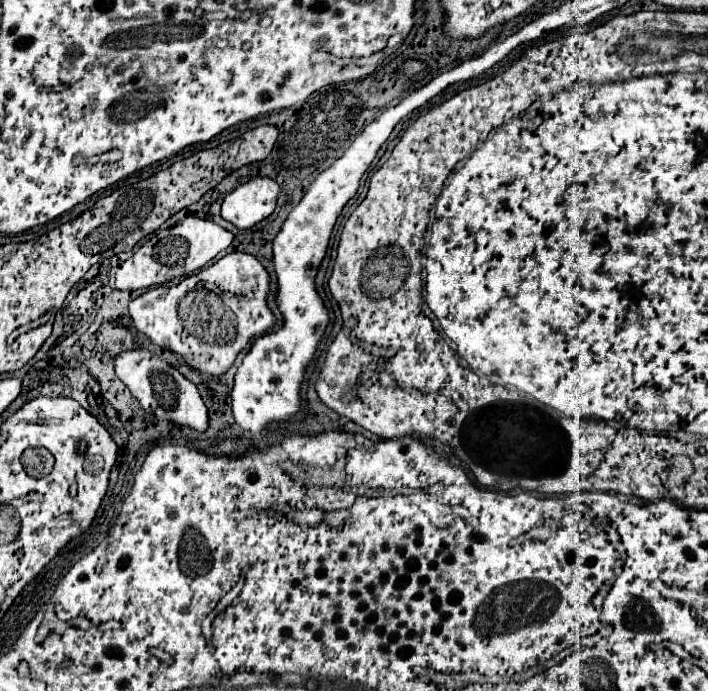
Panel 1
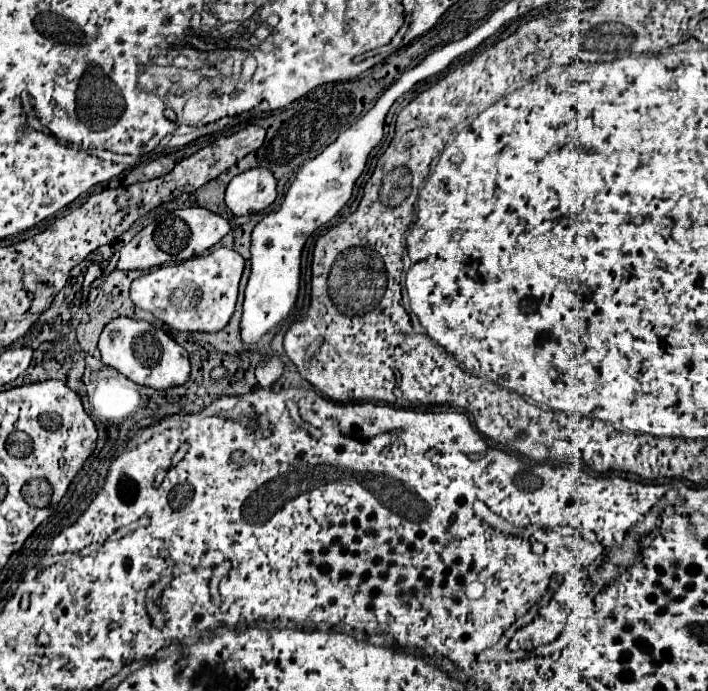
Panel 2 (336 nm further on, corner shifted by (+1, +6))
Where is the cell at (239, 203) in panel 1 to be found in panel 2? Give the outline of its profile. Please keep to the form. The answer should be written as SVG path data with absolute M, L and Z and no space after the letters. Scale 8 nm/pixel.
M251 168L237 174L225 192L227 208L235 216L261 212L275 202L277 180L267 168Z

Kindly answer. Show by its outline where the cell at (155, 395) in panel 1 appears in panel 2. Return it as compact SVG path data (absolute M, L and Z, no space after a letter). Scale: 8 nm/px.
M133 318L111 320L101 332L99 350L107 366L119 370L133 382L155 390L169 390L175 386L183 386L191 376L187 350L181 348L165 330L155 328L143 320L133 320Z

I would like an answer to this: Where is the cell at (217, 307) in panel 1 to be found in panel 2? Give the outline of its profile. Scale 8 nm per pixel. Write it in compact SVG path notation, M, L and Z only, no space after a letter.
M217 248L209 254L189 258L179 266L161 266L155 272L139 276L131 284L131 300L137 308L151 312L177 332L221 332L235 312L243 268L245 260L241 254Z

